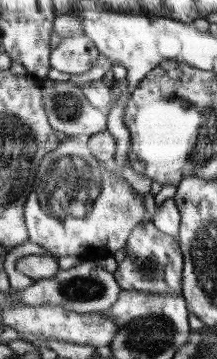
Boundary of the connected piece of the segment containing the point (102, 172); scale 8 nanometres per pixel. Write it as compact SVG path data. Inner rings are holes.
M78 135L66 138L56 151L42 160L35 178L32 198L25 204L29 240L43 246L54 257L78 256L82 261L95 262L113 256L128 244L134 228L143 223L145 206L130 184L116 176L114 166L98 161L88 145L89 137Z

